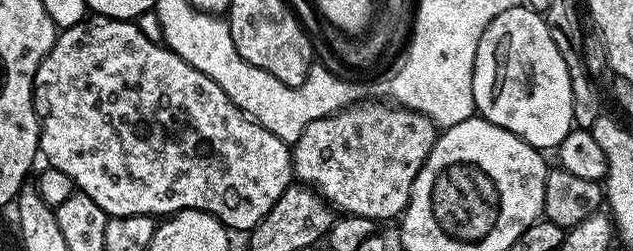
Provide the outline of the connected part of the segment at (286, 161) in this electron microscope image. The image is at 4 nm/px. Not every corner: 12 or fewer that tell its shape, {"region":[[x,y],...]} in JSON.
{"region":[[133,21],[61,31],[40,154],[107,216],[254,229],[294,155]]}

